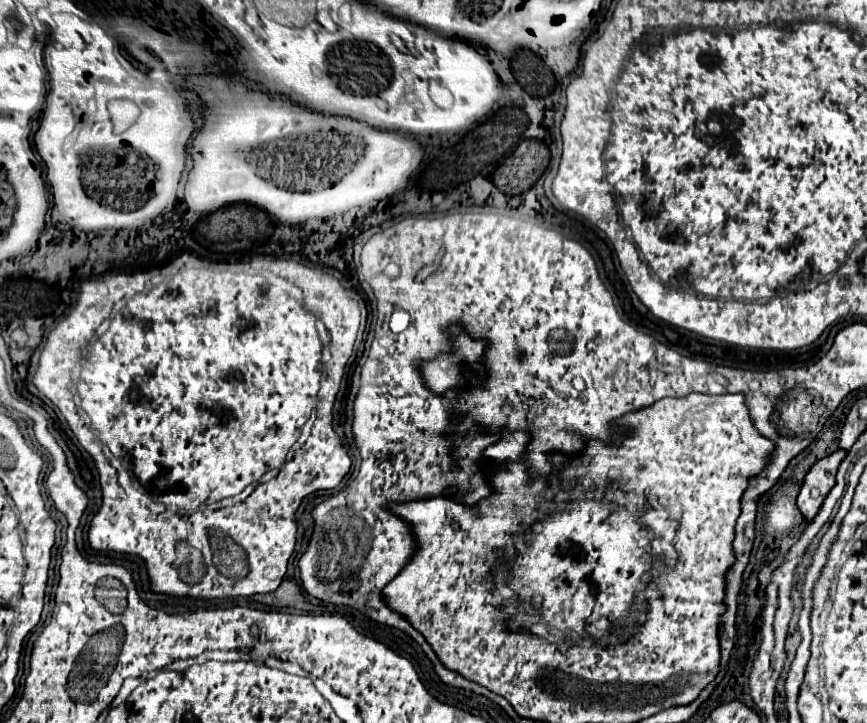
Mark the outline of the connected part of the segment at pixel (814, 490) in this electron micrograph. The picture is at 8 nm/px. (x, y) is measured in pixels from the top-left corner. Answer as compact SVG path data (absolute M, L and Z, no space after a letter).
M835 450L827 458L817 460L811 466L811 470L807 472L803 486L801 486L801 492L797 496L797 506L805 514L807 520L811 520L817 514L823 498L827 496L827 492L835 484L837 466L845 458L845 454L847 454L845 450Z

